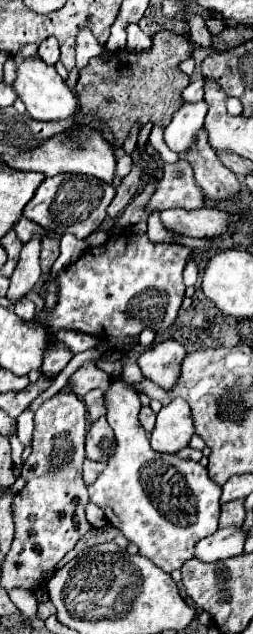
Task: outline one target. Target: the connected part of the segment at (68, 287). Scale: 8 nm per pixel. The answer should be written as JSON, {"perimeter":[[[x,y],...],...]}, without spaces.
{"perimeter":[[[118,235],[108,243],[88,249],[76,263],[62,269],[56,277],[58,295],[52,309],[36,313],[36,323],[56,335],[62,329],[82,331],[122,349],[124,339],[130,339],[128,349],[134,351],[144,329],[168,329],[182,305],[184,283],[182,271],[192,257],[192,249],[180,243],[152,243],[148,235]]]}

